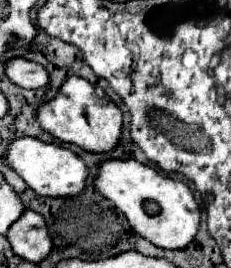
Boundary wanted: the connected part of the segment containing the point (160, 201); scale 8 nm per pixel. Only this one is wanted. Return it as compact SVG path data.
M107 160L99 166L97 190L125 214L131 228L165 250L185 250L199 230L201 206L183 180L163 176L155 168L137 160Z

